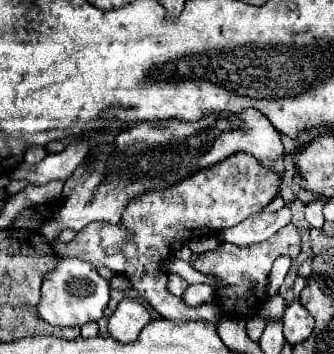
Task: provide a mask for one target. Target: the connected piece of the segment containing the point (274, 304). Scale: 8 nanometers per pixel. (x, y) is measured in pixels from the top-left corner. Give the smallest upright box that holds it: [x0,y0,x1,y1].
[260,295,286,317]

